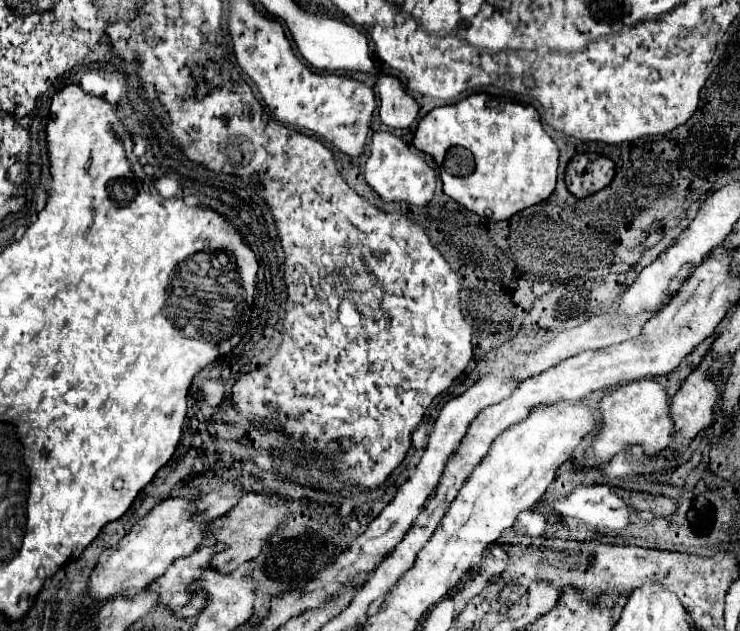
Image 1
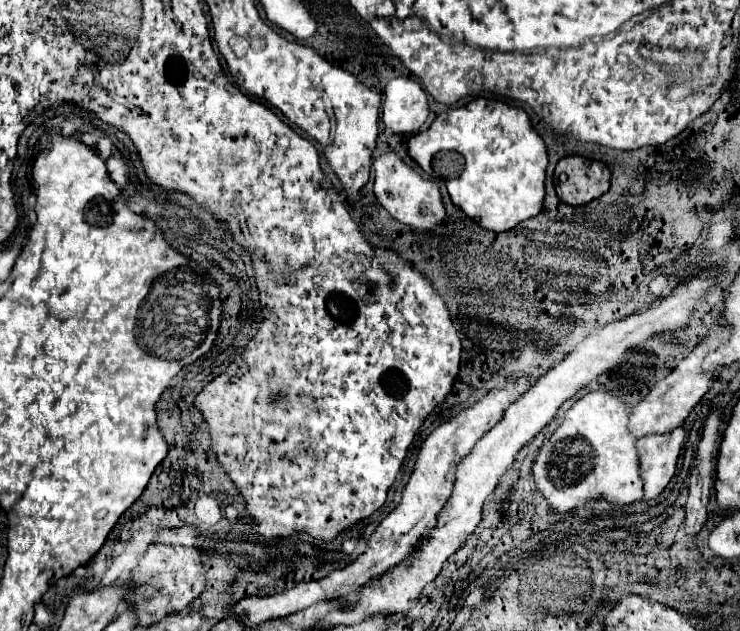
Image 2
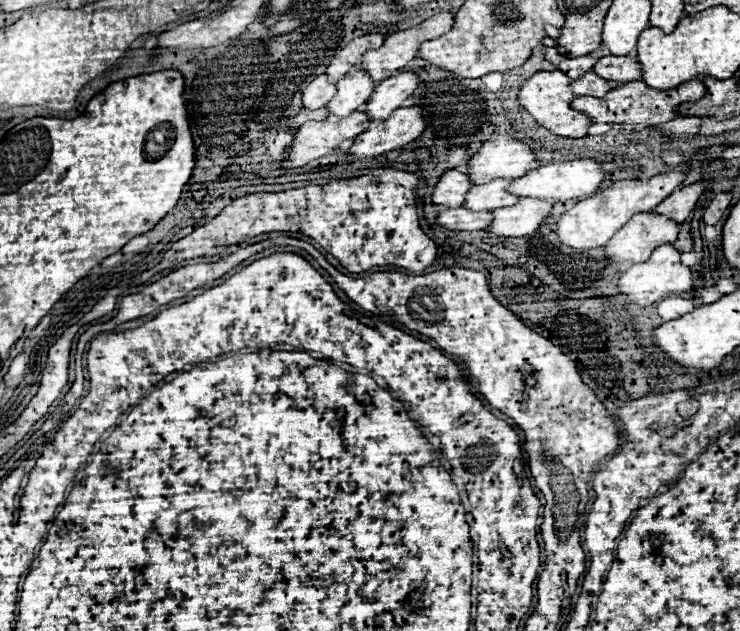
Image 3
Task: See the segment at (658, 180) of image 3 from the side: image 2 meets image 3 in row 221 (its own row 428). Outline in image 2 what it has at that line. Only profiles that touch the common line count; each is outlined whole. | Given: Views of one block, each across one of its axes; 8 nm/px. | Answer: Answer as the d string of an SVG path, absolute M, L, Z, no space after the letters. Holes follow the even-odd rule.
M588 392L566 412L562 426L542 444L540 454L534 462L534 480L536 488L544 494L548 504L558 512L568 512L584 506L590 498L604 498L618 506L636 502L642 498L644 480L640 476L640 454L636 450L636 436L628 430L630 406L612 392Z

